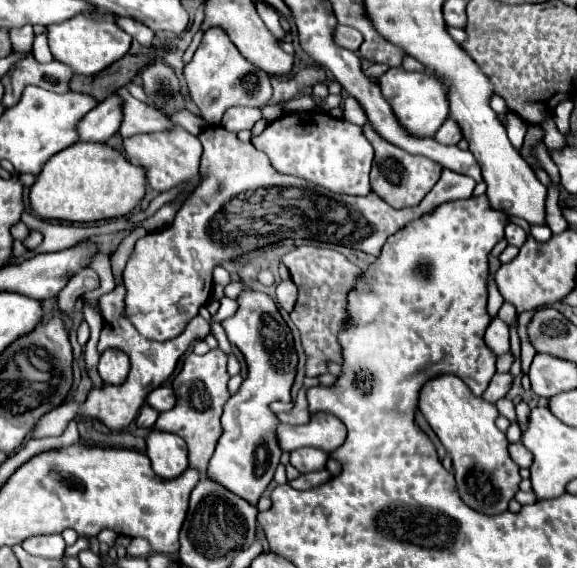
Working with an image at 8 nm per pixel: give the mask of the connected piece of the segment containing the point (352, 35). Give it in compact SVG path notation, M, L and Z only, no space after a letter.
M338 26L336 28L336 42L348 50L358 50L360 44L364 42L362 34L356 30L356 28L350 28L350 26Z

